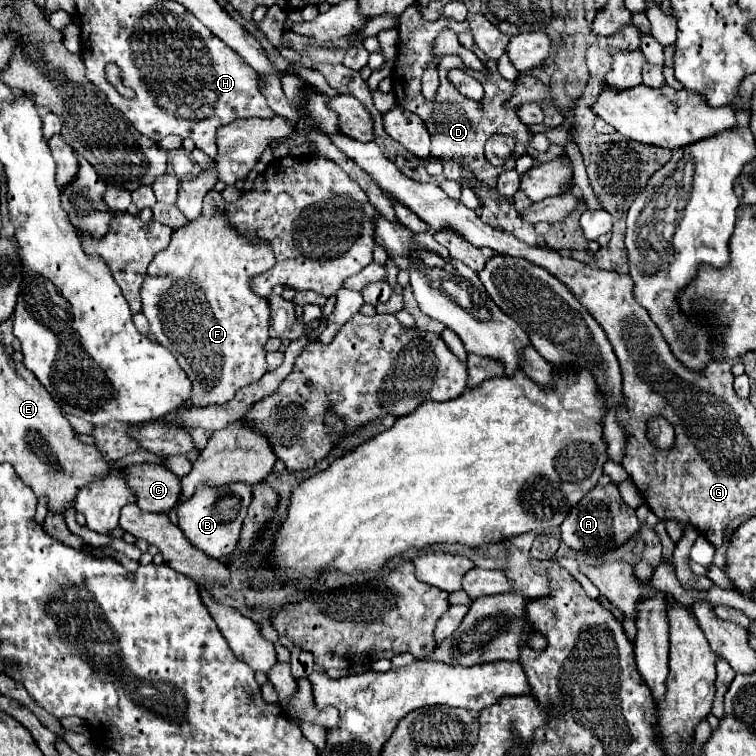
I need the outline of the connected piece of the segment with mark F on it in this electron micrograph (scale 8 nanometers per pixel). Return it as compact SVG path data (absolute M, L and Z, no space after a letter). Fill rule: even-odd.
M224 213L212 217L200 215L172 235L166 251L160 251L148 265L142 283L142 313L150 321L150 333L166 347L192 381L192 395L184 409L208 407L208 403L226 403L238 389L258 381L266 373L264 343L268 341L270 305L264 297L250 291L250 279L274 265L274 253L268 243L250 245L248 239L232 229Z

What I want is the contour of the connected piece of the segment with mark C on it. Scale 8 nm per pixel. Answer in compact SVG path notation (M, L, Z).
M134 465L126 469L126 477L138 495L138 507L150 513L168 513L180 501L180 477L162 465Z

